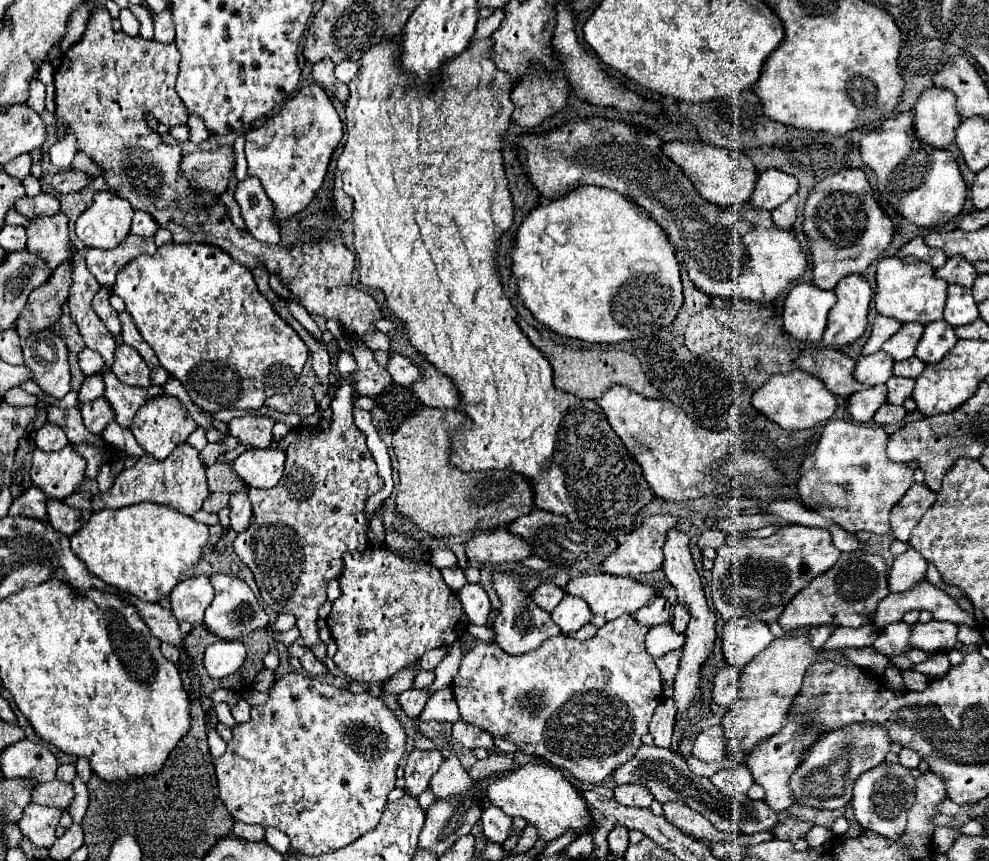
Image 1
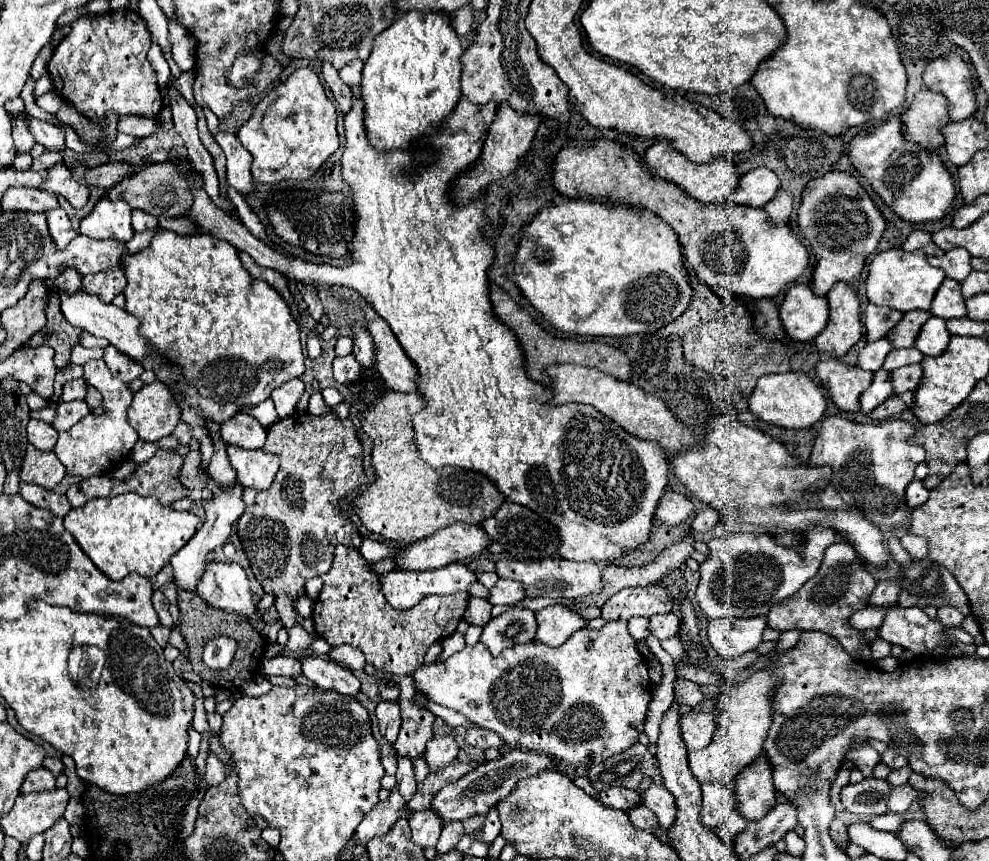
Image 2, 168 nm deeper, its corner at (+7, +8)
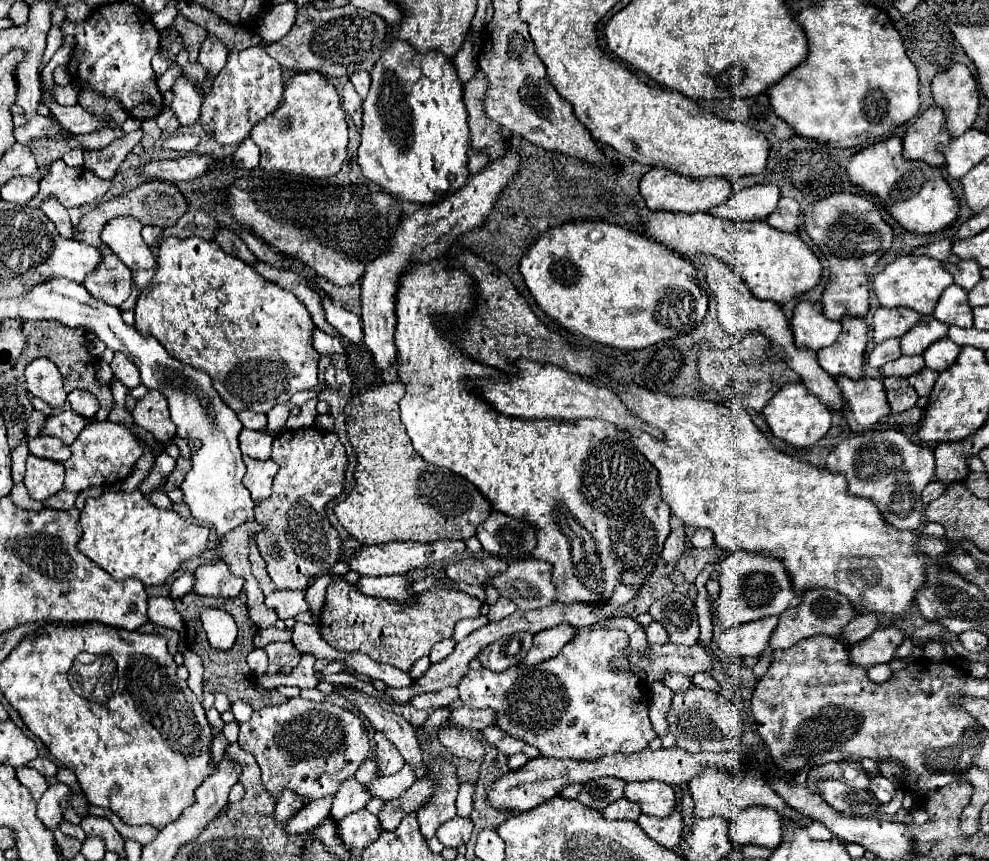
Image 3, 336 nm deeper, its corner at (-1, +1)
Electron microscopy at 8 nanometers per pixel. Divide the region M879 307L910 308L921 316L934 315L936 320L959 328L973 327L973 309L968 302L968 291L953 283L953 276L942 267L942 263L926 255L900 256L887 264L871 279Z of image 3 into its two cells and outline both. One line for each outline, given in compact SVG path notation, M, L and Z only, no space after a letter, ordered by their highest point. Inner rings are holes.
M926 255L900 256L887 264L881 272L871 279L879 307L910 308L921 316L933 315L936 303L942 292L953 284L953 276L942 267L942 263Z
M951 284L939 297L933 315L948 327L972 328L973 309L968 302L968 291L957 284Z

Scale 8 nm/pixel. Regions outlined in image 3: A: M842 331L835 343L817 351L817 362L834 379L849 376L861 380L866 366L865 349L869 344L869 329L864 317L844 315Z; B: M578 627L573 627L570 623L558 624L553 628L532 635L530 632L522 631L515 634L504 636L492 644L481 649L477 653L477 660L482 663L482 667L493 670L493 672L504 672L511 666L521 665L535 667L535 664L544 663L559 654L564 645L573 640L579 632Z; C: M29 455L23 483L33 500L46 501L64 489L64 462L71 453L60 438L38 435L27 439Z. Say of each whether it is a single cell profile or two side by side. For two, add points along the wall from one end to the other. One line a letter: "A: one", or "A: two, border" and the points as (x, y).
A: one
B: two, border (533, 635), (531, 646), (520, 663)
C: two, border (29, 454), (32, 453), (38, 457), (63, 463)

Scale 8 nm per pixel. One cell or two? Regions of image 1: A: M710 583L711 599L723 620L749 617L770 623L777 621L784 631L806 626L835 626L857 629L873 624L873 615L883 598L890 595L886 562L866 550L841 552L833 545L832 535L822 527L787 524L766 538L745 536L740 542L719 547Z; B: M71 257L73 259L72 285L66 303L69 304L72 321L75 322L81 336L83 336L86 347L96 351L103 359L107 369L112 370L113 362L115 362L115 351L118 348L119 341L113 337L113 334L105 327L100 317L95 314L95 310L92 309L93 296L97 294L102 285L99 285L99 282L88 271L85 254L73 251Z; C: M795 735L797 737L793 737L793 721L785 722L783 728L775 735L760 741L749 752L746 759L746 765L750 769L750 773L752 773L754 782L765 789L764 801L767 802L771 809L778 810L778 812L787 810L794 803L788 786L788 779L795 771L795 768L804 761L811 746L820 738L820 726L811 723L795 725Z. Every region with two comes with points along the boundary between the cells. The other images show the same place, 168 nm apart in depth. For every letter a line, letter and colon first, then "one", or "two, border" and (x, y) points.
A: two, border (841, 552), (828, 569), (821, 574), (817, 574), (786, 604), (777, 620)
B: one
C: one

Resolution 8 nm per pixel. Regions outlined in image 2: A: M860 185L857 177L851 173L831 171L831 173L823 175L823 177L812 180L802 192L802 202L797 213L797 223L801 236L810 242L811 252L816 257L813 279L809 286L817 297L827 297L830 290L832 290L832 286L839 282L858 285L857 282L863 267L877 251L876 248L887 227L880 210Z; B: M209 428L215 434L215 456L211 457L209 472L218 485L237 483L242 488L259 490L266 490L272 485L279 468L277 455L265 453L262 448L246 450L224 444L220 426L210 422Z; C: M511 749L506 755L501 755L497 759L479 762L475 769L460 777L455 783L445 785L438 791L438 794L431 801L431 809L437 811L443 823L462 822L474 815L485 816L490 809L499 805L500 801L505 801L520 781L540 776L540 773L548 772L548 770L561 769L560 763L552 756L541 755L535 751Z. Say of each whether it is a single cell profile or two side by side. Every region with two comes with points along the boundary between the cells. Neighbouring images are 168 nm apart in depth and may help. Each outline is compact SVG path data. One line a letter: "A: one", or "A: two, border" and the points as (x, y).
A: one
B: two, border (227, 445), (225, 453), (229, 465), (235, 472), (236, 482)
C: one

